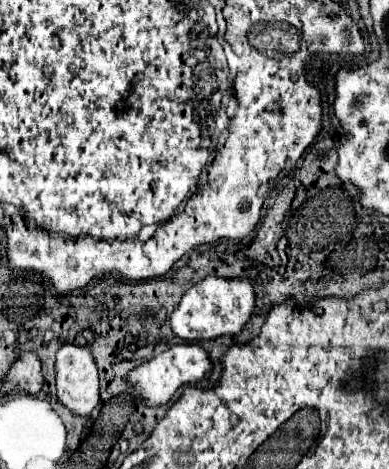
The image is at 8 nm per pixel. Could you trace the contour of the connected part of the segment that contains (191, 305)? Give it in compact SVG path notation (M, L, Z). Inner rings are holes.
M207 276L205 280L201 280L199 284L195 284L185 292L179 306L171 314L171 328L179 338L187 342L211 340L225 334L235 336L249 320L253 308L255 308L255 294L249 280L241 280L241 278L227 280L227 278Z

